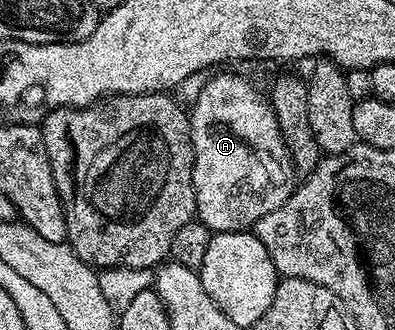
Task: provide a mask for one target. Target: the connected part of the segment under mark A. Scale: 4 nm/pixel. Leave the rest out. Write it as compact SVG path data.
M216 75L196 95L196 104L190 107L190 126L192 128L192 152L194 153L194 165L192 166L192 180L194 181L194 197L196 198L196 215L199 222L204 223L212 232L218 231L242 231L251 228L259 219L265 219L274 209L278 209L294 190L292 175L292 155L280 134L280 126L276 120L276 113L272 110L272 104L267 98L260 99L260 95L240 75Z

